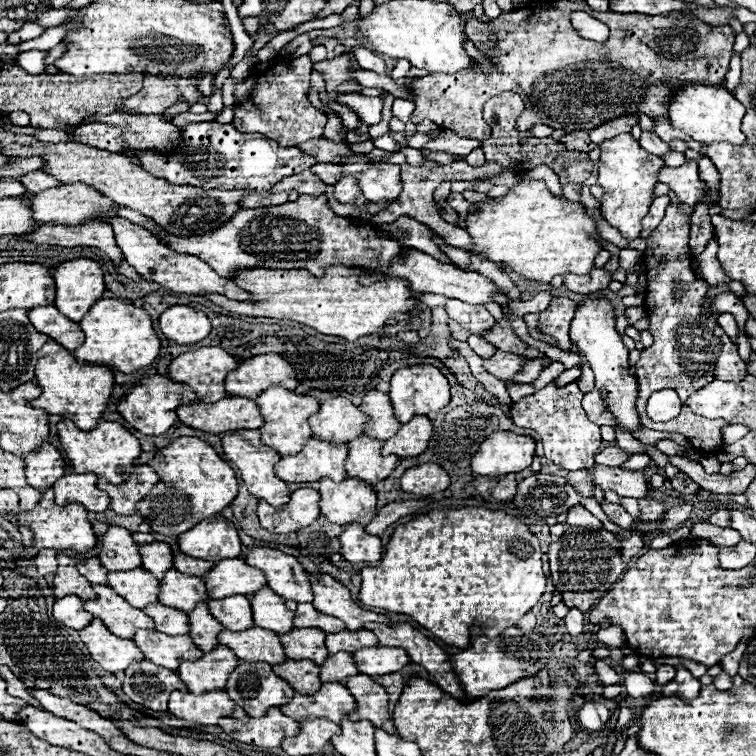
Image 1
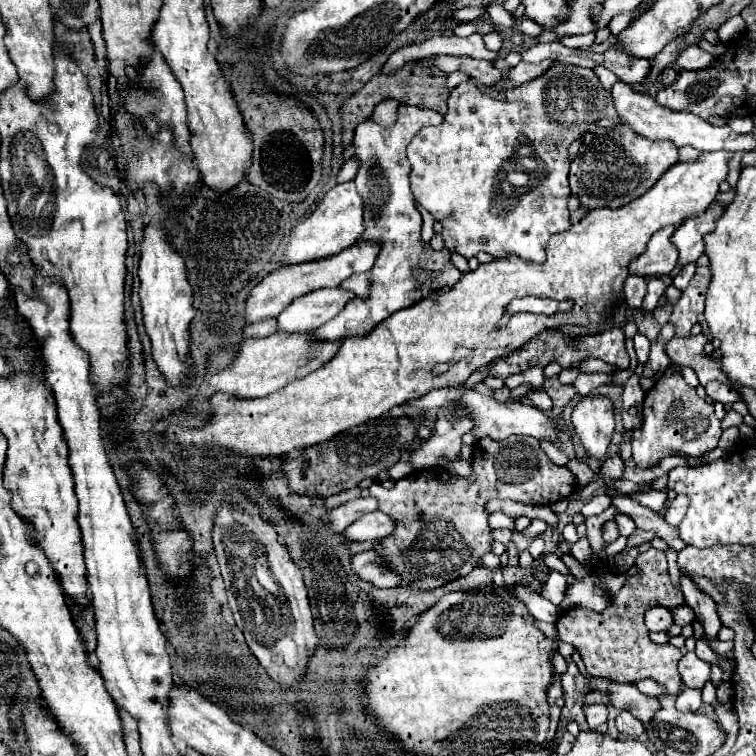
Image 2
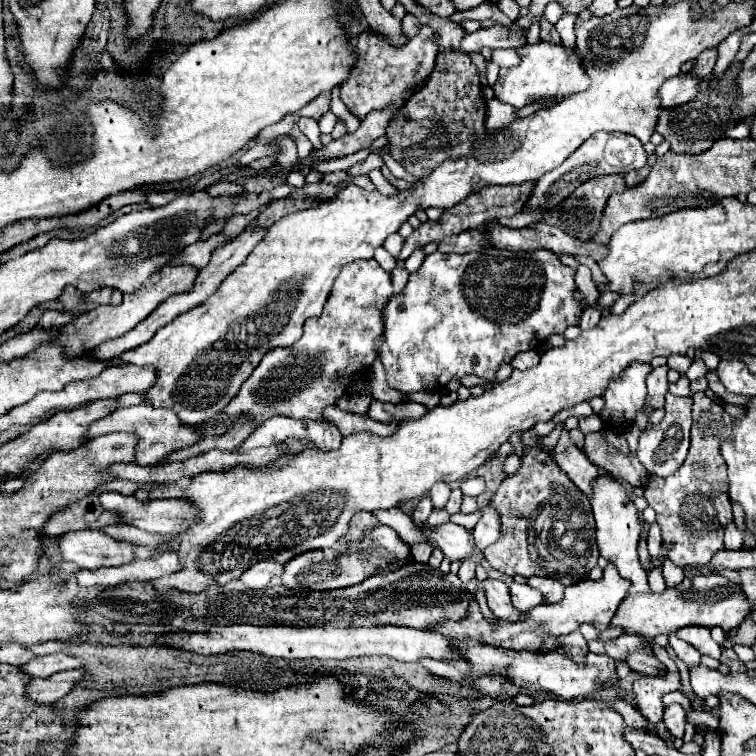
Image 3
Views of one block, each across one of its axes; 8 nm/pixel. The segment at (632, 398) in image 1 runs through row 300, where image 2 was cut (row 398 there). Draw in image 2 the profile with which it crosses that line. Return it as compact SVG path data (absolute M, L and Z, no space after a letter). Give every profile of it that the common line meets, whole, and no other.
M584 396L574 412L572 426L588 456L604 458L614 434L614 406L606 396Z

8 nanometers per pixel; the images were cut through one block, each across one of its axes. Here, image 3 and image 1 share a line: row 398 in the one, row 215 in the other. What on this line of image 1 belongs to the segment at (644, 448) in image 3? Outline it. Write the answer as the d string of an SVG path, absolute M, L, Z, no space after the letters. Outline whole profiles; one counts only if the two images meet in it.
M672 200L664 220L650 234L648 248L642 254L646 262L646 280L648 280L644 308L648 312L650 334L654 336L654 344L646 348L640 354L640 360L636 362L636 376L640 384L636 408L644 428L660 432L680 432L690 440L694 448L716 452L722 446L720 430L728 426L728 422L702 418L692 410L688 410L686 404L682 404L682 412L670 422L650 422L646 414L646 400L650 398L650 394L658 390L672 388L678 392L680 400L686 402L686 398L692 392L704 388L708 382L716 378L726 382L740 382L746 376L744 360L738 356L736 344L720 328L714 314L708 312L706 300L710 284L706 280L700 280L692 270L693 256L689 246L692 212L694 210L688 204Z

